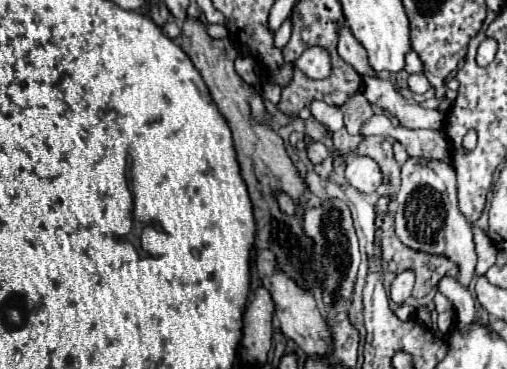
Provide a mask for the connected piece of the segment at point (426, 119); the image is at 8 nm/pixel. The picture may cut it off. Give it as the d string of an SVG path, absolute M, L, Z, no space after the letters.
M361 76L363 80L363 94L365 98L387 110L391 116L399 120L405 128L429 128L429 130L445 130L445 116L439 110L427 110L419 106L417 102L409 102L405 96L401 96L389 78L385 76Z

